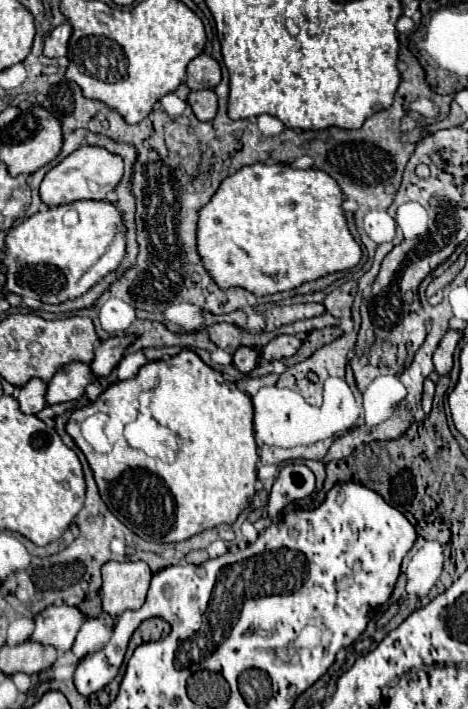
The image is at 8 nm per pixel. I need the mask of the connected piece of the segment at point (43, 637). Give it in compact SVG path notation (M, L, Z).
M68 604L48 606L40 614L34 616L34 632L30 636L32 642L54 646L58 652L66 652L72 648L72 642L84 624L84 616L78 608Z

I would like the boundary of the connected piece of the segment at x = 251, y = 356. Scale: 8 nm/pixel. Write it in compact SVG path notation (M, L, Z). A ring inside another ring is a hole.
M238 348L234 354L234 366L242 372L242 374L250 374L258 364L258 354L254 348Z

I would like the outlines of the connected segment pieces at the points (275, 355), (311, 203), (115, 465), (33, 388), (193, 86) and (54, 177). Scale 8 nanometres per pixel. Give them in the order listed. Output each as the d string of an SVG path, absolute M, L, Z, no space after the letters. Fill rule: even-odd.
M276 336L274 340L270 340L264 348L262 348L262 358L268 360L268 362L274 362L274 360L284 360L284 358L290 358L292 354L296 354L296 350L300 348L300 338L296 336Z
M262 162L244 166L236 174L228 176L212 200L200 210L198 252L204 268L222 290L240 286L256 296L292 290L326 274L354 268L362 258L362 250L348 230L342 202L344 194L340 186L322 170L298 170L290 164Z
M182 350L178 356L170 358L170 364L162 366L160 374L157 375L156 371L156 388L142 392L138 398L136 378L116 382L106 392L102 392L96 402L92 402L82 410L76 410L66 424L66 432L74 438L74 442L88 458L94 470L96 484L100 488L100 496L110 508L110 512L118 520L126 522L126 526L140 538L148 542L170 544L188 540L190 536L200 534L206 528L214 528L220 524L234 524L240 512L244 512L250 506L258 480L258 468L256 468L258 446L254 440L252 418L254 418L254 406L248 394L240 392L234 382L228 382L222 376L222 372L204 364L196 352ZM96 412L108 416L104 432L110 442L110 452L96 452L80 432L82 420Z
M32 378L24 388L18 390L18 402L24 414L38 414L42 408L46 408L44 392L48 384L40 378Z
M200 54L188 64L188 88L190 90L204 90L204 88L216 88L222 80L220 64L208 56Z
M82 146L44 176L40 196L46 206L60 206L76 200L104 200L106 194L118 186L122 174L124 162L118 154L112 154L100 146Z

